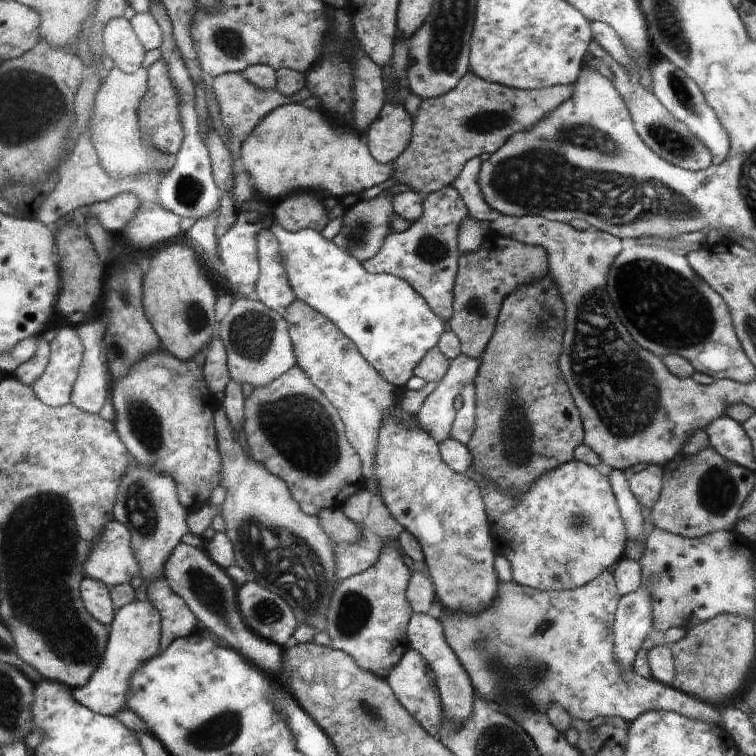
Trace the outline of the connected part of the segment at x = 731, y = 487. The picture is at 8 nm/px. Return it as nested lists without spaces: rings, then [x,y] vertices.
[[[710,446],[692,456],[680,452],[662,468],[661,495],[650,509],[655,522],[653,526],[685,537],[734,530],[737,514],[755,488],[755,472],[724,458]]]

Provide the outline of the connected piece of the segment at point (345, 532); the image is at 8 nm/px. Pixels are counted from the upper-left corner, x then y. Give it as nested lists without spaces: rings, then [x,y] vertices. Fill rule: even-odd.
[[[341,508],[322,509],[316,515],[321,520],[321,526],[325,529],[325,533],[329,535],[336,546],[358,540],[360,526],[349,519]]]

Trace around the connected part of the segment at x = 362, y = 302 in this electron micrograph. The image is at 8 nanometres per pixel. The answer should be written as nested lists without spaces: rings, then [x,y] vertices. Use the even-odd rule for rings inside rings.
[[[276,223],[270,230],[279,240],[295,298],[303,300],[315,311],[327,316],[342,331],[342,334],[357,346],[368,364],[377,370],[386,382],[393,384],[396,389],[406,387],[414,377],[417,366],[430,351],[438,346],[445,334],[445,322],[429,306],[425,298],[418,294],[405,279],[386,273],[370,274],[358,259],[348,254],[346,250],[343,251],[333,240],[326,239],[318,231],[302,229],[291,233]]]

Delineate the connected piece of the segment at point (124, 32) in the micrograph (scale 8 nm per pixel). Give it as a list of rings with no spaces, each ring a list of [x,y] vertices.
[[[116,17],[106,23],[103,47],[106,56],[126,74],[138,70],[146,53],[130,21],[125,17]]]

